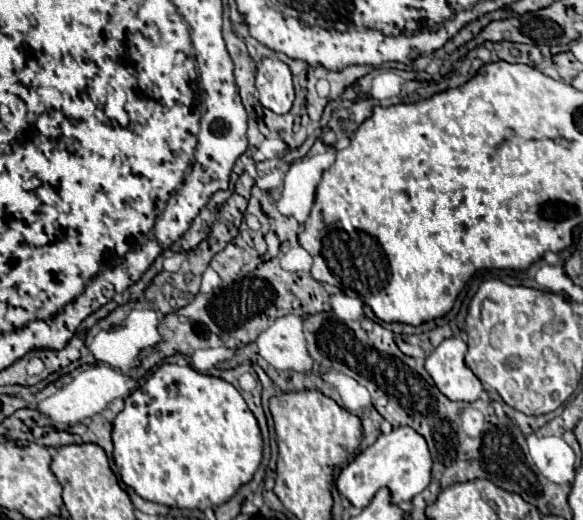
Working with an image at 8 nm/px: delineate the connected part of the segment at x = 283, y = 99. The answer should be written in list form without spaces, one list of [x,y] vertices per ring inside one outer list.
[[[265,58],[257,66],[257,92],[261,106],[275,114],[287,114],[293,106],[293,82],[291,70],[279,60]]]

